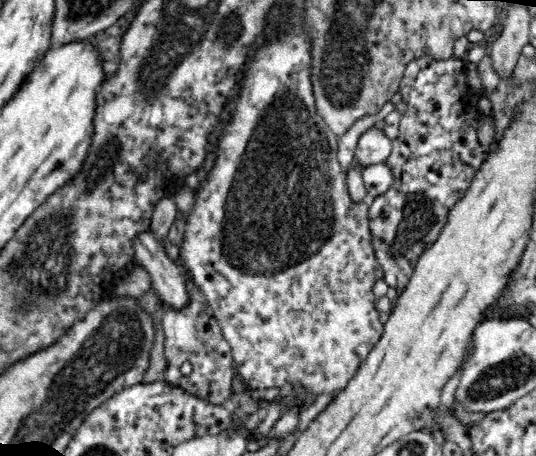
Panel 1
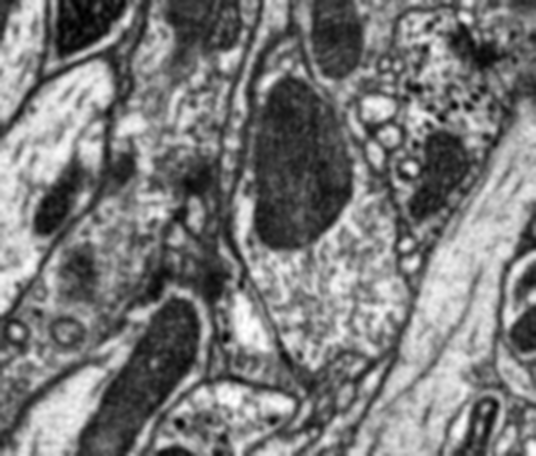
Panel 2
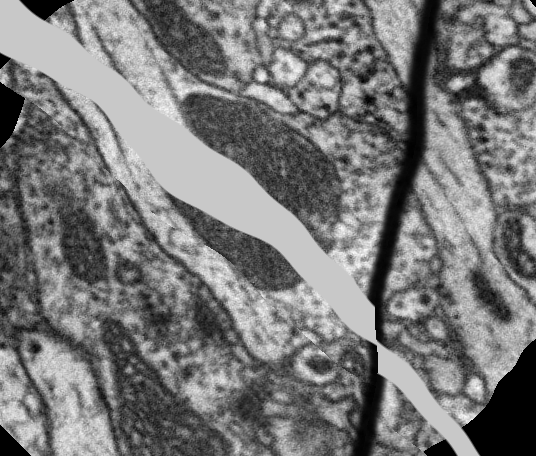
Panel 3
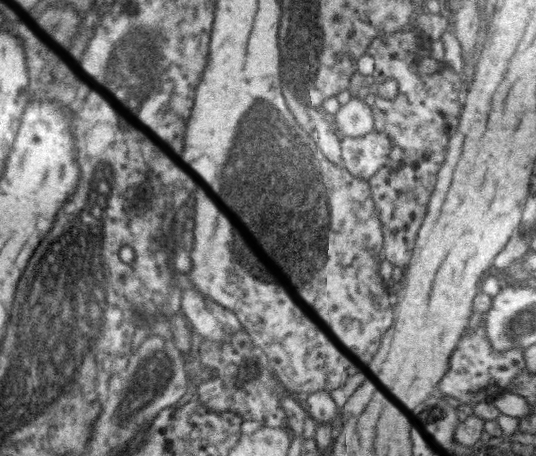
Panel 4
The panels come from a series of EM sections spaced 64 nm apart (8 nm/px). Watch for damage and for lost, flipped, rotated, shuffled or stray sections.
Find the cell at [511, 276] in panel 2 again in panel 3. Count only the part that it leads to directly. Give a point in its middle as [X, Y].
[513, 79]

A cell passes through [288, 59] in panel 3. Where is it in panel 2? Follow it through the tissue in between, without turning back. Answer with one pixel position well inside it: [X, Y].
[375, 108]

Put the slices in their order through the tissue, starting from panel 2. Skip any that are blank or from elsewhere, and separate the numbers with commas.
2, 1, 4, 3

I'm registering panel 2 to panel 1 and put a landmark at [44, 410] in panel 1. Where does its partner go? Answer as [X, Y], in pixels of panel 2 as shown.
[105, 424]

